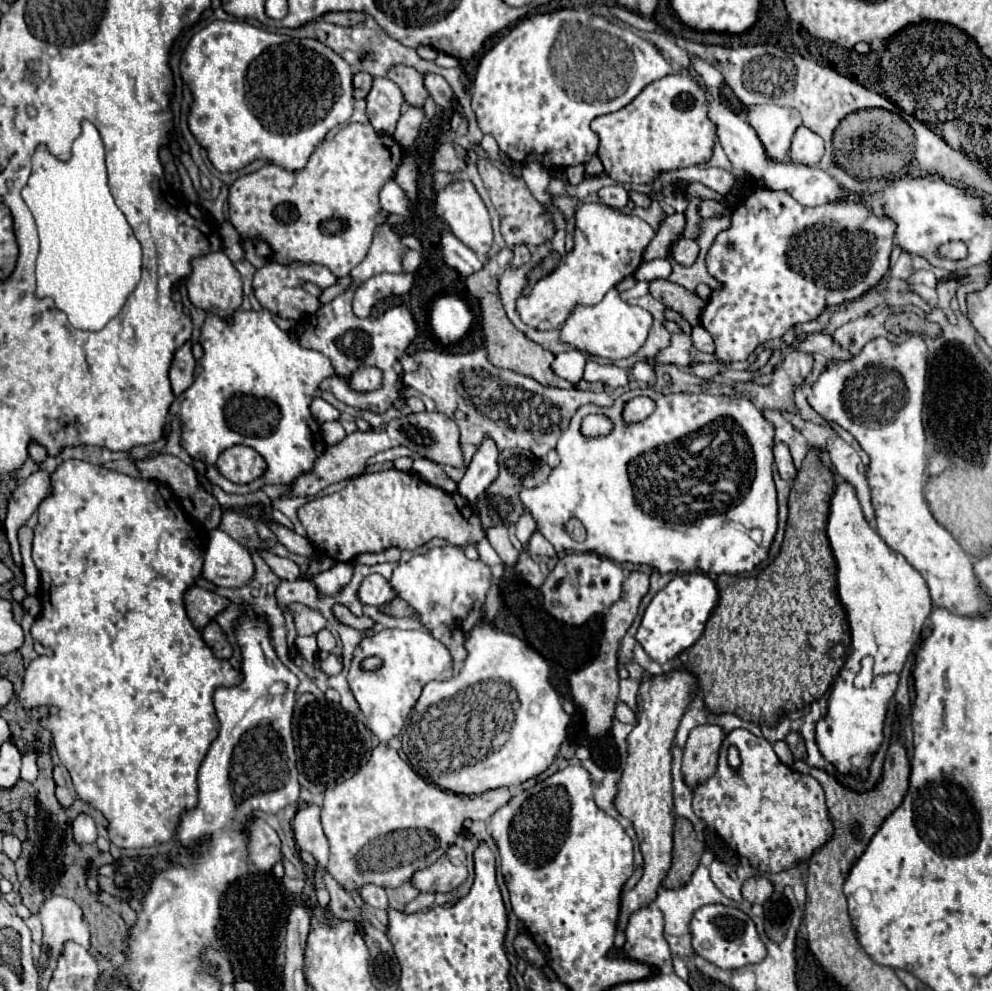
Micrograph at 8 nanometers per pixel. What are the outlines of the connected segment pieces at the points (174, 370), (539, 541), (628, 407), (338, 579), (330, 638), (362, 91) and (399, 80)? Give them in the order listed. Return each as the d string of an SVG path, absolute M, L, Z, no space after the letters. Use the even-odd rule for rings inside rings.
M185 342L181 348L177 348L169 370L171 388L175 396L185 392L193 384L193 372L195 372L195 358L191 354L191 342Z
M539 532L531 538L531 550L535 550L535 554L539 554L539 556L553 556L555 554L553 546Z
M635 396L623 408L623 422L625 424L643 422L647 416L651 416L651 412L655 412L655 402L649 396Z
M339 562L333 568L313 576L311 580L317 584L321 594L335 594L341 586L345 586L353 576L353 566L349 562Z
M317 632L317 644L319 644L319 650L333 652L335 650L335 636L331 632Z
M357 72L353 76L353 88L355 88L353 96L355 98L365 98L367 92L371 90L371 82L373 82L373 76L367 76L367 72Z
M397 64L397 66L391 66L391 72L387 72L387 78L393 80L399 90L403 92L405 100L411 104L411 106L423 106L425 104L425 98L429 96L427 90L425 90L425 84L423 84L423 74L417 72L415 68L411 66L403 66L403 64Z

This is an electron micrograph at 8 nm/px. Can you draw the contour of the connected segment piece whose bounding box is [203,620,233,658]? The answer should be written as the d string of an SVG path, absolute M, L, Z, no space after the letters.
M215 620L209 622L209 624L203 628L203 638L205 638L205 642L211 646L211 650L215 652L217 658L231 658L233 648L231 648L231 644L229 644L225 632L219 628L219 624L215 624Z

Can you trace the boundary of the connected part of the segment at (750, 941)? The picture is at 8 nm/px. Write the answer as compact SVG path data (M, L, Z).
M723 904L703 906L691 918L689 928L691 928L691 946L695 948L695 954L709 960L717 968L737 970L743 966L759 964L765 958L765 946L755 930L753 920L733 906Z

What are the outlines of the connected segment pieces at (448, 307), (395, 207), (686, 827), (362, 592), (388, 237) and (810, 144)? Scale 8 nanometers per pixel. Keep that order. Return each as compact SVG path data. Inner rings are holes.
M453 296L437 298L433 302L429 318L435 336L443 344L455 342L461 336L465 336L465 332L471 328L473 322L473 314L469 306L461 298L453 298Z
M389 180L387 184L383 184L383 188L379 192L379 200L381 200L381 208L387 210L387 212L407 214L407 198L405 198L405 192L397 186L395 180Z
M677 816L673 828L673 862L663 880L665 888L677 888L685 884L697 868L705 846L697 840L693 824L687 818Z
M369 574L359 590L357 590L357 598L361 600L361 604L371 604L371 606L379 606L383 602L389 602L395 598L391 586L387 584L387 580L379 574Z
M379 226L373 236L373 244L369 248L367 258L351 270L351 276L361 284L377 274L391 272L391 274L401 274L401 254L403 254L403 244L399 242L399 236L393 234L389 226Z
M801 124L793 136L789 156L793 162L815 166L823 156L823 138L815 136L815 132L811 132L807 126Z

